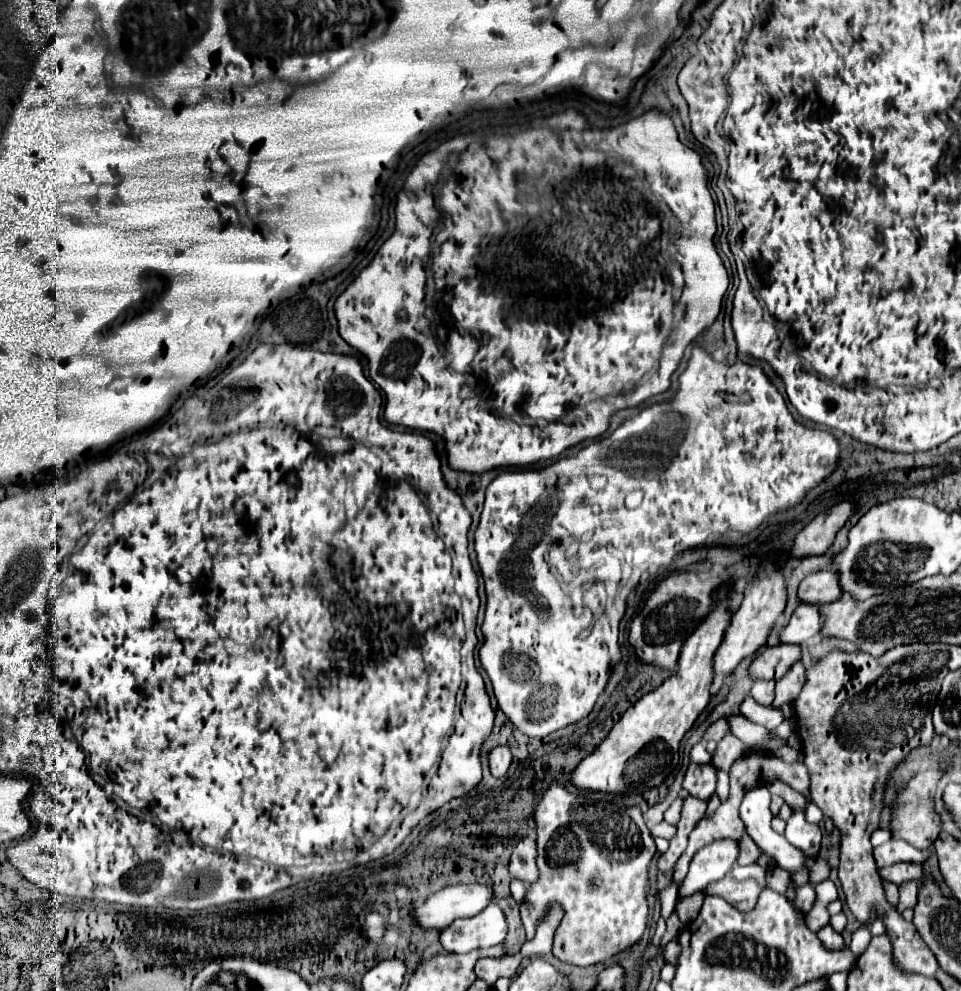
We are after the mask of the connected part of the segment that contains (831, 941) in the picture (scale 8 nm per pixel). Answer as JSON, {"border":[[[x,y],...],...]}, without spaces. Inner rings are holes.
{"border":[[[826,925],[824,929],[818,931],[820,941],[828,947],[828,949],[842,949],[844,947],[844,939],[840,933],[836,933],[834,929],[830,929],[830,925]]]}

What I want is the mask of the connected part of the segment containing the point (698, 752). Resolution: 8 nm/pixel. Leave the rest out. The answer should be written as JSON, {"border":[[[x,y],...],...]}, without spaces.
{"border":[[[698,743],[698,745],[694,745],[694,747],[692,747],[692,751],[690,751],[690,757],[692,757],[692,761],[708,763],[708,761],[712,759],[712,753],[710,753],[710,751],[706,751],[704,743]]]}

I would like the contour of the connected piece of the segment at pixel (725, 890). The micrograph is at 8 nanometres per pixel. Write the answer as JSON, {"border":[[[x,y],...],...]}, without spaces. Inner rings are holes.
{"border":[[[724,877],[706,889],[708,895],[720,895],[730,905],[734,905],[738,911],[754,909],[760,891],[762,891],[760,885],[752,879],[750,881],[736,881],[730,877]]]}

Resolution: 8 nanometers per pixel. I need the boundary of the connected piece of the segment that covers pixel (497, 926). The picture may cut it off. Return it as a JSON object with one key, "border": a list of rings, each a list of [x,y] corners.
{"border":[[[490,903],[484,911],[474,917],[452,921],[440,935],[442,947],[448,953],[470,953],[472,949],[492,947],[506,939],[508,923],[498,907]]]}

